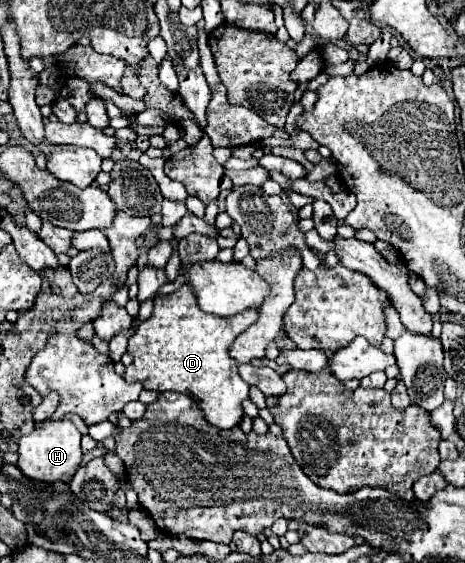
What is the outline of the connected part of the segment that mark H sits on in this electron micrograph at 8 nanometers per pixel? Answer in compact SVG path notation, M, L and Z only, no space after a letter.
M51 420L43 428L35 428L31 434L19 440L19 470L39 482L69 482L81 464L81 432L69 420Z

